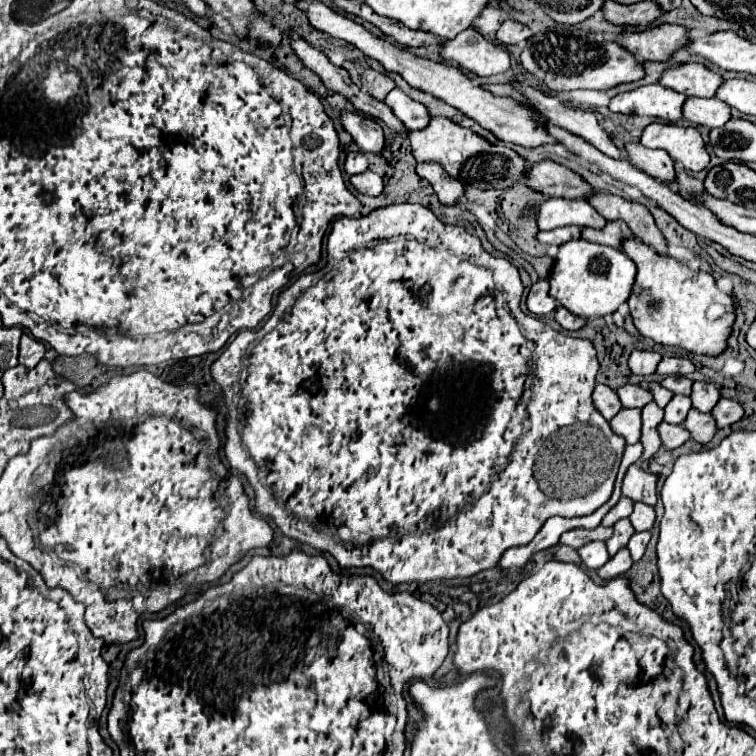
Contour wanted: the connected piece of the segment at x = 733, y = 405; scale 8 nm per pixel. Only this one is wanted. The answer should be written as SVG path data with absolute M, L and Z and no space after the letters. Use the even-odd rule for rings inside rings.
M720 398L720 402L718 402L716 408L712 410L712 416L716 418L718 428L724 428L724 426L732 426L732 424L736 424L738 420L742 420L744 408L742 408L742 404L736 402L736 400Z

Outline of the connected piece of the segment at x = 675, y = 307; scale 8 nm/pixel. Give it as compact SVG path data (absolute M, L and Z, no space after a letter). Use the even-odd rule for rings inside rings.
M638 238L622 240L622 252L636 264L638 274L628 298L638 332L664 346L678 346L696 354L720 354L734 322L734 302L720 292L712 274L694 272L672 256L662 256Z

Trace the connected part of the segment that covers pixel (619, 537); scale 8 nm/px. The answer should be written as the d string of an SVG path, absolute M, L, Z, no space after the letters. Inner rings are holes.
M628 518L620 520L620 522L614 526L614 536L606 542L610 556L616 556L616 552L628 544L628 540L632 538L632 534L634 534L634 532L636 532L636 530L632 528L632 524L630 524L630 520L628 520Z

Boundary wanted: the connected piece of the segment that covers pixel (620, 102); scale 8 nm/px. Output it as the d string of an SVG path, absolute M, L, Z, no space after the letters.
M660 84L640 86L632 92L616 94L610 100L610 112L618 114L638 114L638 116L656 116L666 122L678 122L682 118L682 104L686 102L684 94L664 88Z

